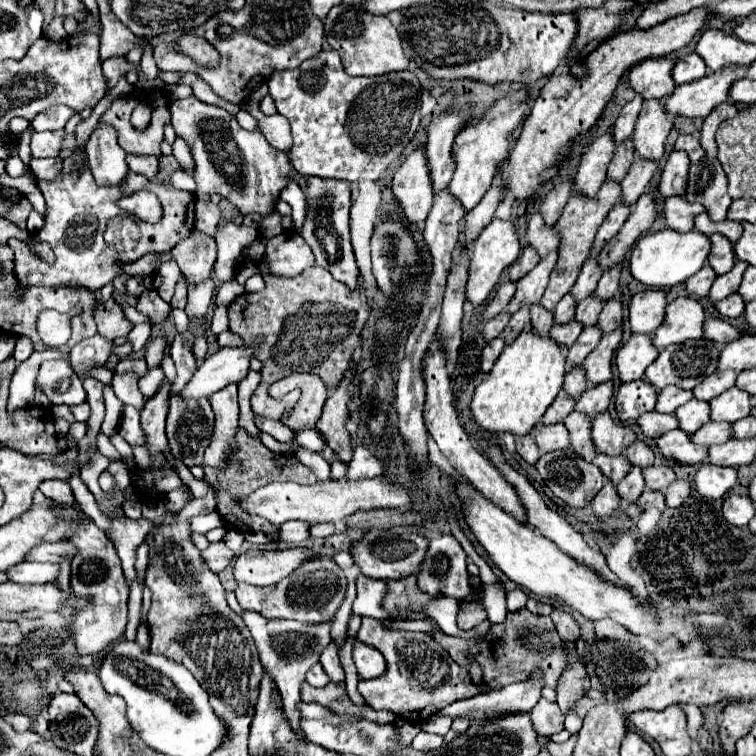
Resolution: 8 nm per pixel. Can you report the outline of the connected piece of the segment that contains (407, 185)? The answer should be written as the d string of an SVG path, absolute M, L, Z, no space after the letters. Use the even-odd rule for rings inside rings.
M417 148L413 154L407 156L407 160L393 176L391 190L405 222L425 222L433 204L433 190L423 148Z

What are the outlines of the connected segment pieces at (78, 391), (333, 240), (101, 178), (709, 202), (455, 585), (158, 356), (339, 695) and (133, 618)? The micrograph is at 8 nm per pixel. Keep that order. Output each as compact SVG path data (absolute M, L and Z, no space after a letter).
M65 360L43 362L35 386L47 394L51 404L81 404L87 400L81 380Z
M309 178L307 186L307 218L301 230L301 236L311 246L315 254L315 264L329 270L335 280L347 284L349 288L357 286L359 270L349 242L349 184L345 180L327 180L327 178Z
M99 124L85 140L85 152L97 184L113 186L127 178L129 166L125 162L125 150L117 144L115 128Z
M703 158L697 164L691 164L685 198L703 204L705 212L715 222L727 218L731 196L727 192L727 176L717 158Z
M439 536L429 542L427 556L417 572L417 586L427 594L443 594L465 598L469 594L469 572L465 568L467 554L451 536Z
M164 335L151 337L146 345L147 368L155 368L161 365L164 355L164 348L167 344L167 338Z
M303 682L303 700L305 702L319 702L331 710L335 710L335 714L343 716L343 714L359 714L365 716L361 706L355 706L345 690L345 684L335 684L329 682L325 688L313 688L309 686L309 682Z
M135 580L131 586L131 596L129 596L129 620L127 620L127 630L125 636L127 640L133 640L137 634L139 618L141 618L141 584Z

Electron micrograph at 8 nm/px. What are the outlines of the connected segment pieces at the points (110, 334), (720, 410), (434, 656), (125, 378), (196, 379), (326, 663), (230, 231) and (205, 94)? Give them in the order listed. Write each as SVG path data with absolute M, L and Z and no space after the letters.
M109 300L109 302L97 306L95 322L97 322L99 334L109 340L127 336L131 330L131 322L127 320L127 316L123 314L123 308L115 300Z
M731 388L709 402L713 422L737 422L751 412L751 396L739 388Z
M363 618L357 638L377 648L387 662L383 676L361 681L361 688L358 689L365 702L375 710L391 710L405 720L423 722L431 714L443 710L447 704L453 704L455 700L471 698L475 694L485 692L471 682L467 670L457 662L453 662L449 652L441 648L435 640L431 640L429 634L401 632L401 630L395 632L389 630L381 620Z
M125 372L125 374L113 374L111 380L111 388L115 392L115 396L123 402L123 404L131 404L135 408L143 408L143 396L137 390L137 382L141 376L133 374L133 372Z
M245 344L241 348L221 348L201 366L197 366L191 382L179 392L181 398L209 398L211 394L223 390L227 384L237 384L249 372L249 358L253 358L255 348Z
M331 642L323 654L321 654L321 666L325 670L325 674L333 680L333 682L343 682L345 680L345 672L341 668L341 662L339 662L339 656L337 656L337 646L335 642Z
M227 222L225 226L217 228L215 242L217 242L217 262L213 270L213 278L217 284L233 280L237 260L241 258L243 248L247 248L259 236L257 228L247 228L241 224Z
M183 74L183 78L179 80L179 84L191 86L191 88L193 88L193 94L195 94L197 98L201 98L203 102L207 102L207 104L221 106L221 108L225 108L225 110L231 112L231 114L237 114L237 112L239 112L239 106L235 106L235 104L231 104L231 102L225 102L223 98L217 98L215 92L211 92L211 88L209 88L197 74Z

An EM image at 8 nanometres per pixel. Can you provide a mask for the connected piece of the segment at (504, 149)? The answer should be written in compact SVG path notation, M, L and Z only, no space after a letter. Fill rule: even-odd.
M525 90L511 92L507 98L499 100L483 120L467 126L463 132L455 136L455 148L453 148L455 172L453 172L449 192L463 204L465 212L473 210L481 202L481 198L485 196L487 188L493 182L497 166L507 162L511 136L523 124L525 110L527 110L527 92Z

